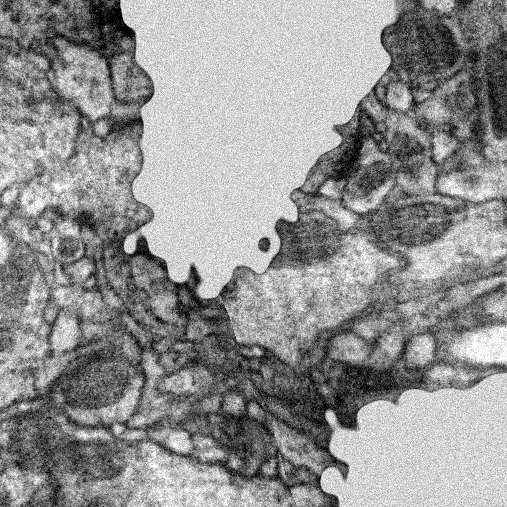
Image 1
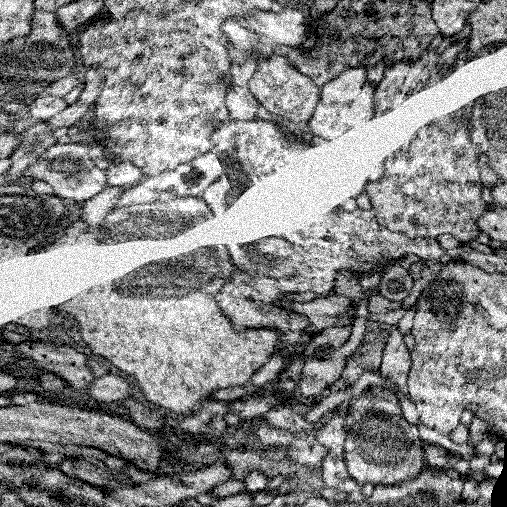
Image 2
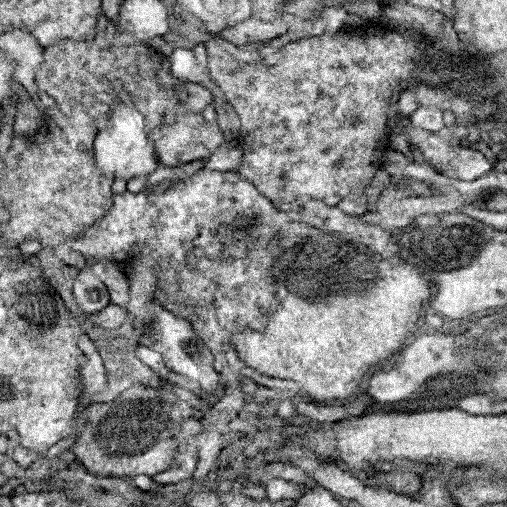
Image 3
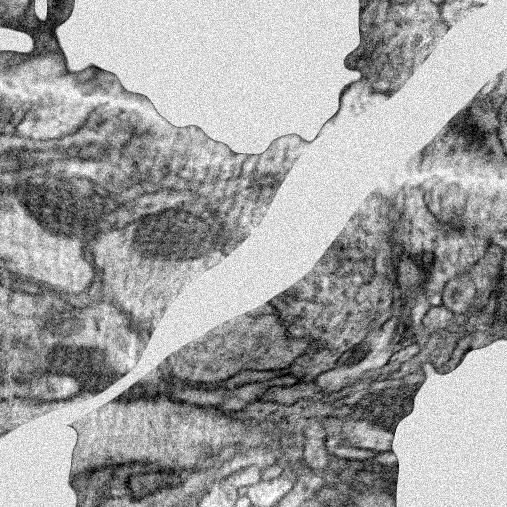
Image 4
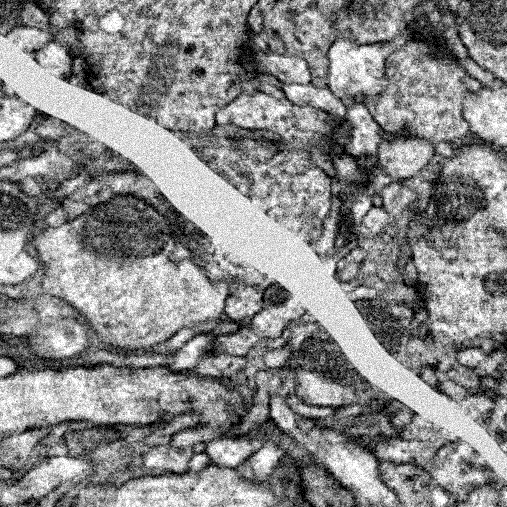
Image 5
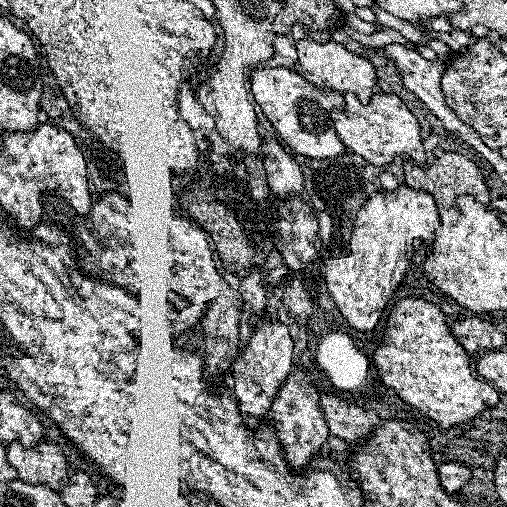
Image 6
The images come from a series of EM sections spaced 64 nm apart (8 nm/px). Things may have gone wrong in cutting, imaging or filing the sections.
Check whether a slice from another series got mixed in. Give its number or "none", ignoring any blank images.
6

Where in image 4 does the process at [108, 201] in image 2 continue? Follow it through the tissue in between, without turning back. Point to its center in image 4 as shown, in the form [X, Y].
[121, 218]

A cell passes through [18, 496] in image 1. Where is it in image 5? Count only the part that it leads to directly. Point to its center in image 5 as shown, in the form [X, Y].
[389, 450]

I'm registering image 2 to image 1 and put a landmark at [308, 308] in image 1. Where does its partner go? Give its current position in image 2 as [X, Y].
[151, 351]

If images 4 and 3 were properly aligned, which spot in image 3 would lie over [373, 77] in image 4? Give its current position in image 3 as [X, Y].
[112, 115]

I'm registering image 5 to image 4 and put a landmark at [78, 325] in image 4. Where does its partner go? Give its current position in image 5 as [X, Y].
[16, 315]

